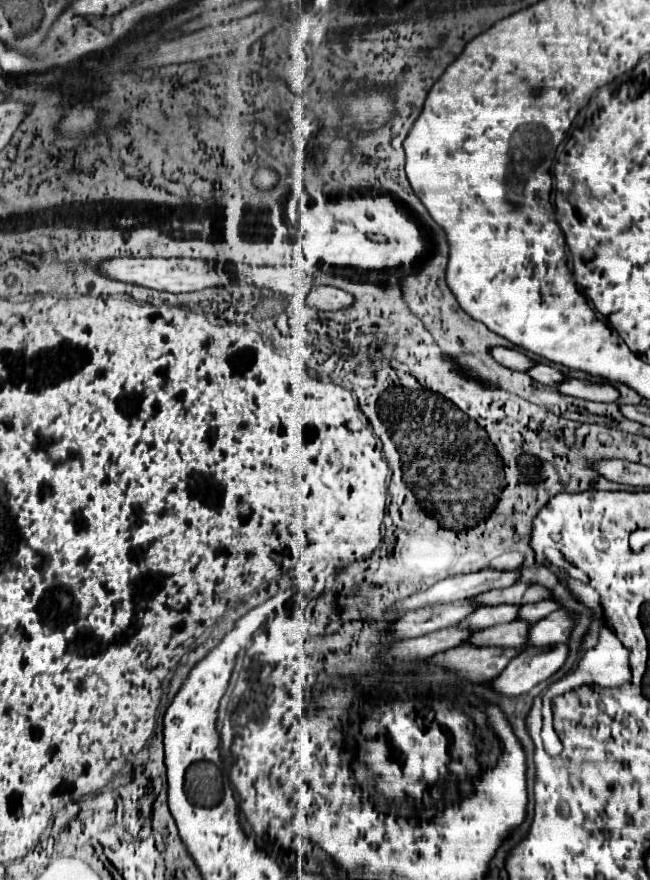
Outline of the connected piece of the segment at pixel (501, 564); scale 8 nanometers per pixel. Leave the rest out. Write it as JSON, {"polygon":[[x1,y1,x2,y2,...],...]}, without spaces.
{"polygon":[[515,551,515,553,505,553,505,555,497,557,497,559,493,559,491,565,497,567,497,569,517,569,517,567,523,565,523,561,525,561,525,557]]}

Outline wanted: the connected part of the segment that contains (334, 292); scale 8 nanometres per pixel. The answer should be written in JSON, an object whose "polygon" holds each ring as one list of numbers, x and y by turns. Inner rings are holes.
{"polygon":[[315,287,309,295,309,303,315,309,323,309,323,311,339,311,339,309,347,309,351,307,355,301,355,297,351,297,349,293,335,289,335,287]]}

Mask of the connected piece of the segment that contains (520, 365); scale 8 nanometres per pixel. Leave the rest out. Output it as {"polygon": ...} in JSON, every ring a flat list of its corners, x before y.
{"polygon":[[505,347,493,349,493,357,495,357,495,361,499,361,501,365,505,365,505,367,509,367,509,369,515,369,515,371,527,371,527,369,531,369,531,367,537,365,537,361,533,361,533,359,527,357,525,353,515,351,515,349,505,349]]}

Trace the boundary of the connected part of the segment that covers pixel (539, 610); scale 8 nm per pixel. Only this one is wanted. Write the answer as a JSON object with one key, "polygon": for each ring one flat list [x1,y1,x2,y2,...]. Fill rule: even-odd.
{"polygon":[[545,599,545,601,539,601,539,603,529,603,529,605,523,605,521,611,519,611,519,617,529,621,529,623,537,623,541,621,543,617,547,617,549,613,561,609,561,605,557,601,551,601,551,599]]}

